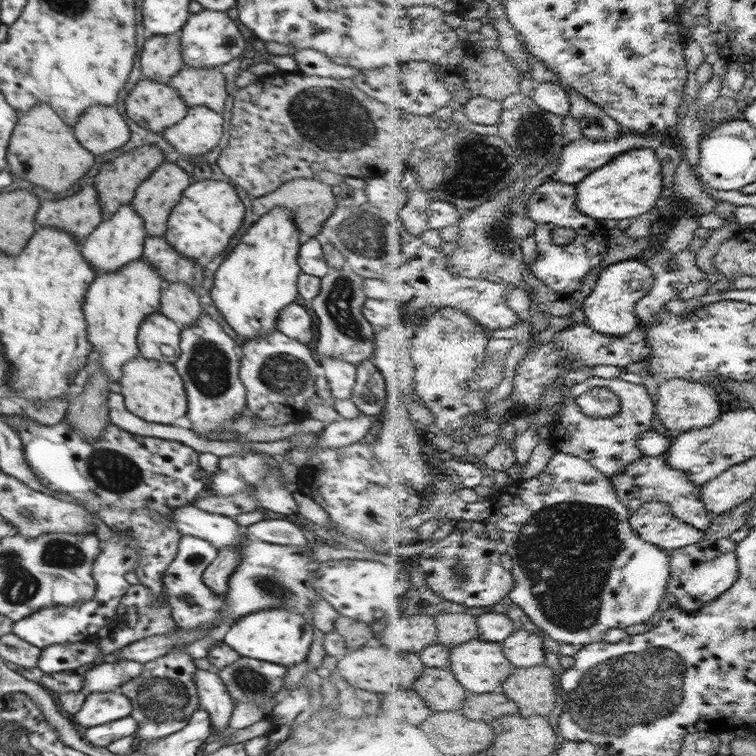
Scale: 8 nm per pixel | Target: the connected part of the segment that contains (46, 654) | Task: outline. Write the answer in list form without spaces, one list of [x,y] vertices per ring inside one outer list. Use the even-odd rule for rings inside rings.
[[[94,638],[84,640],[84,642],[66,641],[65,643],[52,644],[46,646],[46,648],[41,648],[41,650],[37,667],[46,674],[64,672],[65,670],[74,672],[80,666],[84,666],[84,664],[95,662],[96,658],[100,656],[100,647],[98,647],[98,641],[94,641]]]

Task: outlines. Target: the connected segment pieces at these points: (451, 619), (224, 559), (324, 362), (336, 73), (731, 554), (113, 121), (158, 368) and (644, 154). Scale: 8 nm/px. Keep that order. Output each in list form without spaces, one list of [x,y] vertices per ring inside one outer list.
[[[443,613],[437,616],[438,642],[455,649],[472,639],[481,638],[479,617],[467,613]]]
[[[228,545],[217,552],[217,557],[204,570],[202,581],[212,589],[214,596],[224,596],[228,590],[228,576],[238,568],[242,557],[238,545]]]
[[[340,357],[319,358],[323,373],[328,379],[328,385],[332,391],[332,400],[350,399],[357,378],[357,366],[340,359]]]
[[[312,48],[296,51],[293,56],[296,64],[298,64],[298,70],[296,70],[296,72],[302,75],[352,80],[354,76],[360,73],[358,68],[334,64],[328,56],[324,56],[324,54],[318,52],[318,50],[312,50]]]
[[[730,538],[704,539],[702,542],[672,552],[669,592],[677,597],[680,602],[678,606],[682,606],[687,612],[695,612],[728,593],[739,581],[740,575],[739,543]]]
[[[90,106],[74,124],[74,136],[94,156],[122,148],[130,140],[130,129],[116,106]]]
[[[138,354],[122,366],[122,371],[122,379],[115,387],[124,397],[125,407],[132,414],[146,422],[168,425],[187,414],[188,401],[184,382],[173,363],[148,360]]]
[[[636,148],[622,154],[578,184],[580,208],[592,217],[604,220],[638,218],[654,210],[666,187],[663,166],[654,148]]]

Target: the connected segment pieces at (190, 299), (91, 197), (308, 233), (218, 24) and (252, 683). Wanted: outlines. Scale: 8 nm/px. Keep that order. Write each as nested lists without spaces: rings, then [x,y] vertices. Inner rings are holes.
[[[186,283],[165,284],[159,312],[181,329],[193,326],[203,315],[195,289]]]
[[[84,184],[72,196],[61,200],[42,200],[35,224],[41,228],[52,226],[66,230],[81,244],[103,221],[103,217],[98,190],[92,184]]]
[[[294,179],[286,181],[280,185],[278,189],[265,194],[261,197],[255,197],[253,199],[253,216],[260,218],[264,216],[266,212],[274,210],[276,206],[282,206],[282,208],[288,208],[290,212],[294,212],[294,224],[298,226],[301,237],[303,239],[316,238],[322,230],[324,222],[332,216],[334,208],[337,206],[336,198],[332,192],[332,187],[326,183],[323,183],[319,179]]]
[[[206,10],[190,13],[186,24],[180,31],[182,60],[190,68],[217,68],[230,60],[242,56],[246,40],[238,29],[238,20],[232,19],[227,11]]]
[[[240,657],[218,673],[233,702],[264,704],[272,700],[284,686],[288,667],[284,665]]]

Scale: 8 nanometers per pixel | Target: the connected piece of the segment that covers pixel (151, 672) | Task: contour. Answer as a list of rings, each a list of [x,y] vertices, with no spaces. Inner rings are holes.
[[[176,645],[161,657],[142,664],[140,676],[128,680],[118,689],[132,702],[130,716],[138,722],[134,736],[140,738],[140,741],[150,741],[179,732],[188,725],[194,710],[201,706],[194,680],[197,667],[192,656],[186,653],[187,645]]]

